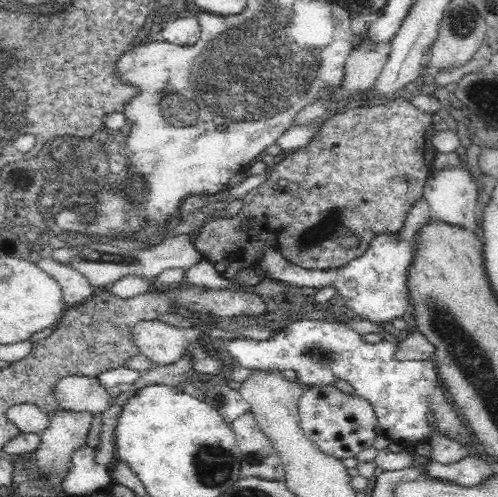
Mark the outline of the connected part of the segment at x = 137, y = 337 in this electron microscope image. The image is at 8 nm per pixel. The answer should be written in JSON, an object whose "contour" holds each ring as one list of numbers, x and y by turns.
{"contour":[[157,318,136,323,133,342,155,366,171,365,184,356,190,344,199,340,200,333,194,326,177,327]]}

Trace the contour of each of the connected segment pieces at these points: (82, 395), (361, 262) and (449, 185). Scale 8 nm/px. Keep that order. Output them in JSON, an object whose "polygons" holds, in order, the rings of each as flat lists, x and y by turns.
{"polygons":[[[65,376,56,383,55,397,59,407,64,411,81,411,94,414,95,412,104,412,112,405,112,400,109,399,106,389,98,385,96,377]],[[397,232,380,233,370,241,366,252,346,266,328,270,304,270,301,266,289,264,274,249,268,249,261,258,261,269,268,278,281,280,293,286,308,286,316,289,333,286,340,294,345,305,356,312,360,318,374,324,391,322,400,318,410,306,410,290,407,288,407,269,414,258,414,242,401,240]],[[465,166,430,171,423,188,423,197,431,206,436,220,446,222,450,226,476,231,476,182]]]}

